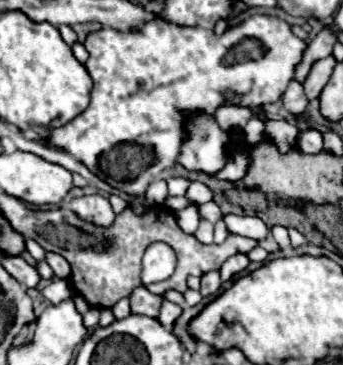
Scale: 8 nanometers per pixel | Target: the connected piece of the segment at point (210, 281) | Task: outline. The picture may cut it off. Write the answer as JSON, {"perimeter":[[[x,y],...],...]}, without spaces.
{"perimeter":[[[209,271],[201,277],[201,295],[203,297],[209,297],[209,295],[215,295],[221,287],[221,277],[219,277],[219,271]]]}

